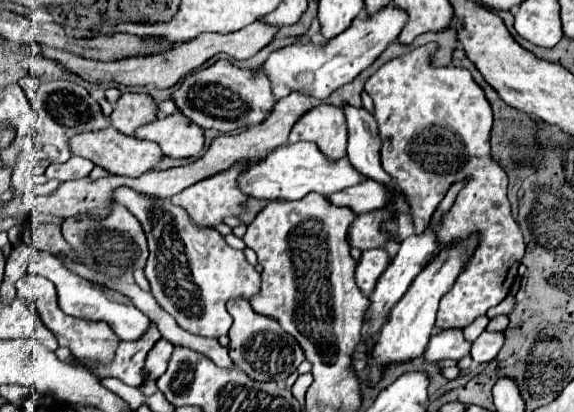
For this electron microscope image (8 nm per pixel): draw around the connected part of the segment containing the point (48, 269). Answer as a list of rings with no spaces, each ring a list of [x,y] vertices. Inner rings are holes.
[[[45,251],[33,253],[31,259],[29,259],[29,273],[37,273],[37,275],[49,279],[49,281],[55,285],[57,295],[59,295],[59,307],[61,307],[67,315],[79,317],[79,319],[87,319],[87,321],[105,321],[119,339],[135,341],[135,339],[139,339],[139,337],[147,331],[147,327],[149,327],[147,315],[143,315],[135,305],[109,299],[109,295],[107,295],[103,289],[97,289],[97,287],[91,285],[89,281],[85,281],[83,277],[79,277],[77,273],[73,273],[71,269],[67,269],[67,267],[63,265],[63,261],[57,259],[57,257],[53,257],[51,253],[45,253]]]

